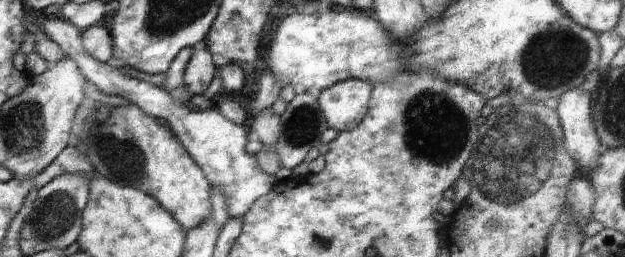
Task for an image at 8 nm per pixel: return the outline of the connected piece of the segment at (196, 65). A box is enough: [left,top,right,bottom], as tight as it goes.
[183,46,217,97]

